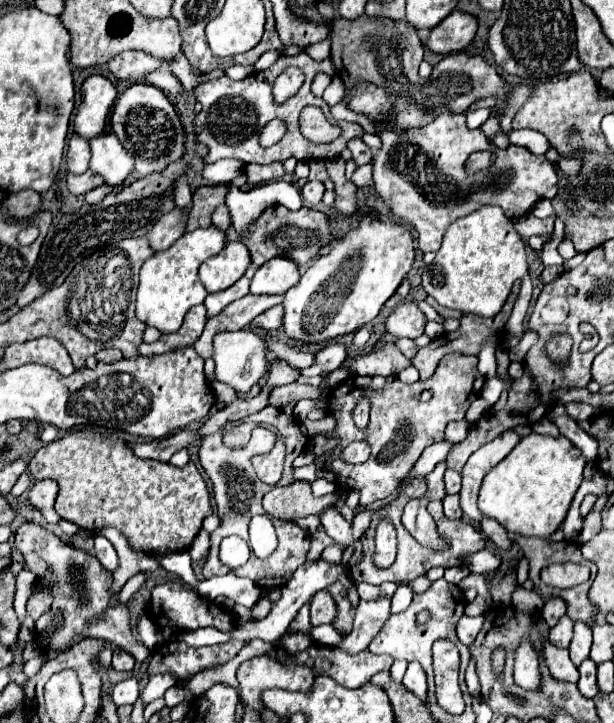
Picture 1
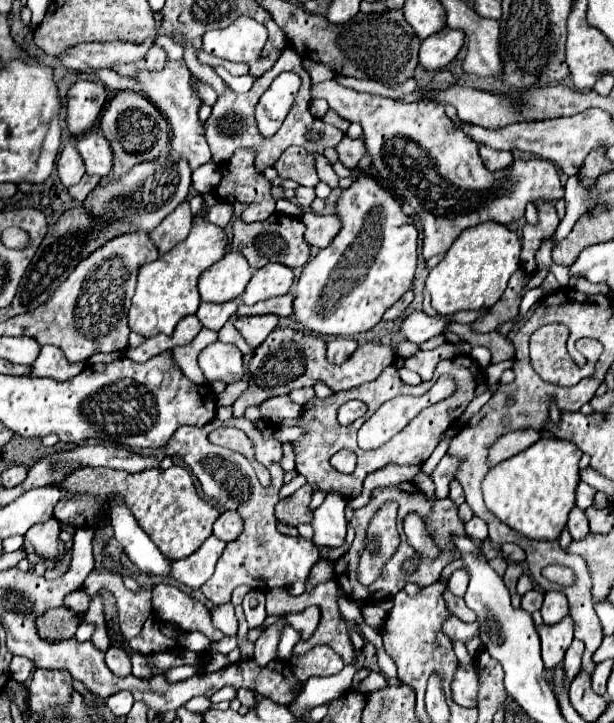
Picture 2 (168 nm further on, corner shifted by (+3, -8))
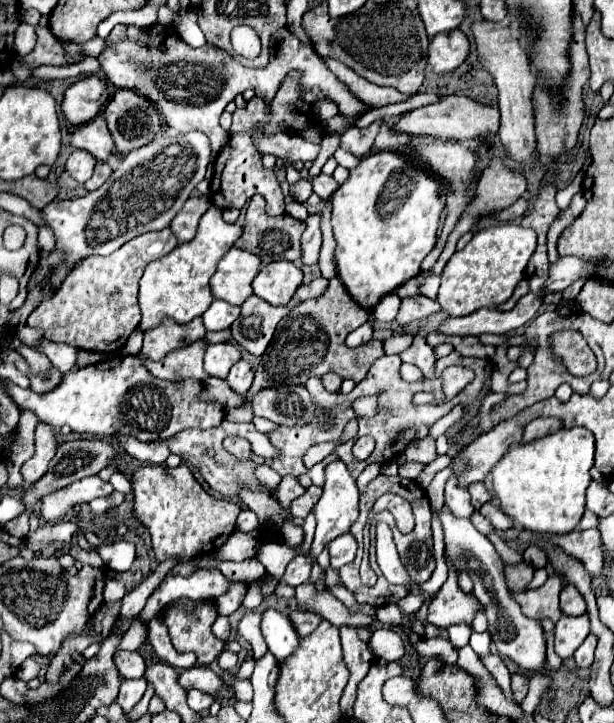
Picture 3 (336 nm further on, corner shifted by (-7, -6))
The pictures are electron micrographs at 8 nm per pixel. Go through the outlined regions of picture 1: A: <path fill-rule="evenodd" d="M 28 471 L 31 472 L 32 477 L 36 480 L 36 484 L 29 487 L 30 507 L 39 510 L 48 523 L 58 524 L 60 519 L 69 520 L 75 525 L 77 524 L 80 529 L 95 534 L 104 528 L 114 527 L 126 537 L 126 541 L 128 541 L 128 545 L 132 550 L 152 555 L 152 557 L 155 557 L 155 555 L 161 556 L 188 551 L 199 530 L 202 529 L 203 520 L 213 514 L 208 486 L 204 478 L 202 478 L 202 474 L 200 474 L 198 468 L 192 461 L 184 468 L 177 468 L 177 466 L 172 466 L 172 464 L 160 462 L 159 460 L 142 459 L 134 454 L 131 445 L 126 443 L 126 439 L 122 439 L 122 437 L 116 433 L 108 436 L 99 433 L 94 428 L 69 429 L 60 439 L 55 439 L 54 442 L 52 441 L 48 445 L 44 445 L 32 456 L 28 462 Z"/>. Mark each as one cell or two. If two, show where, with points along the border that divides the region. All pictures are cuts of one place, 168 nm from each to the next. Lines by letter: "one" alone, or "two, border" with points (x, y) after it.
A: two, border (36, 481), (48, 478), (53, 479), (57, 484), (58, 491), (53, 510), (60, 518)

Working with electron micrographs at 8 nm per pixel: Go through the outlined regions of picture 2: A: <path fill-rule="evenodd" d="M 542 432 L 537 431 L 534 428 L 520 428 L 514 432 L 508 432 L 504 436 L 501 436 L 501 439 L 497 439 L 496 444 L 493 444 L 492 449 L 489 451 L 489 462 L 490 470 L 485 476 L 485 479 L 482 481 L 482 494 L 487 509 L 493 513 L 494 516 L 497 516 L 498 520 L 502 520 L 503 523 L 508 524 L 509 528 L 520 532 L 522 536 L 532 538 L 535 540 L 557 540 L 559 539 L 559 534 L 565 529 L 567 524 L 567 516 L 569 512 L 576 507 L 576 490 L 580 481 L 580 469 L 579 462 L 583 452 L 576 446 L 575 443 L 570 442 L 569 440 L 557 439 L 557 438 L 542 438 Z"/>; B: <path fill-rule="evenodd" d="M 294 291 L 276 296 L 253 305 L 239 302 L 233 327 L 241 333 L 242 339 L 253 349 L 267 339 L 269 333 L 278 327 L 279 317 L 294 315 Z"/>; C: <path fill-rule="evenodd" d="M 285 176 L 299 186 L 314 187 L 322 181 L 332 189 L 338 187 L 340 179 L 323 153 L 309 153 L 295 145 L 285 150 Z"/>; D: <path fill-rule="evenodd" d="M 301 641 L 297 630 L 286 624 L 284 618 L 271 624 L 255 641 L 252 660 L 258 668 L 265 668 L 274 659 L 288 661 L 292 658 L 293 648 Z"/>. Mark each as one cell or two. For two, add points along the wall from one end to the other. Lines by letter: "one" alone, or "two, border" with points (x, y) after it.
A: two, border (541, 438), (518, 453), (490, 467)
B: two, border (236, 317), (262, 313), (272, 313), (278, 317)
C: two, border (312, 153), (315, 170), (320, 180)
D: two, border (286, 624), (278, 630), (276, 658)

